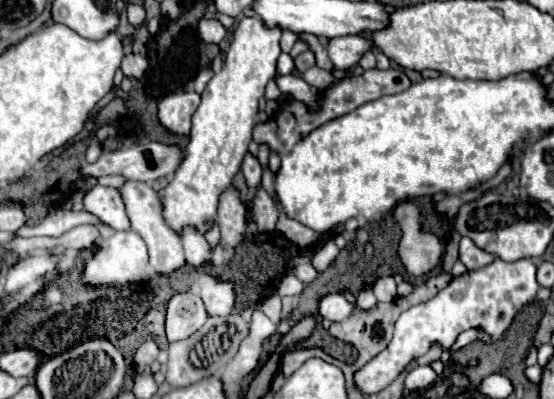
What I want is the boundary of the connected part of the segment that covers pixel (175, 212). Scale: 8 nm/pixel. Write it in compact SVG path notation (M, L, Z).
M246 17L238 23L222 71L210 79L202 93L202 103L192 115L184 159L170 183L158 191L162 219L176 235L182 235L186 227L196 229L200 235L214 227L218 199L232 185L232 179L242 167L252 139L260 97L264 95L268 79L276 73L276 61L282 53L278 45L280 35L280 29L268 29L258 17Z

